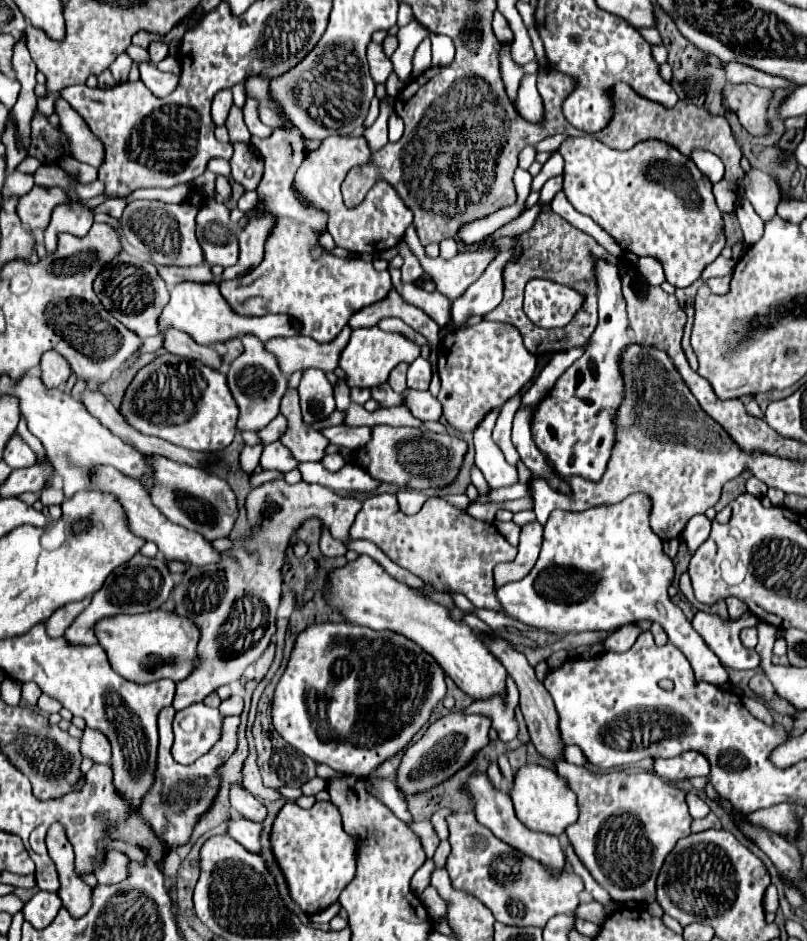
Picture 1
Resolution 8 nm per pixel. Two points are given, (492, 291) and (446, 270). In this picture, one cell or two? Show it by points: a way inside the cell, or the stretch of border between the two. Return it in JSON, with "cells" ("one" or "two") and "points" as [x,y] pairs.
{"cells":"two","points":[[451,300],[460,298],[460,295],[463,295],[464,291],[482,276],[486,267],[501,253],[502,248]]}

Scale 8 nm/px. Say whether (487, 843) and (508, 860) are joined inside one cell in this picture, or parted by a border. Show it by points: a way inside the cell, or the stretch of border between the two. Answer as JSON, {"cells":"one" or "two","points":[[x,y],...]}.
{"cells":"one","points":[[502,848]]}

